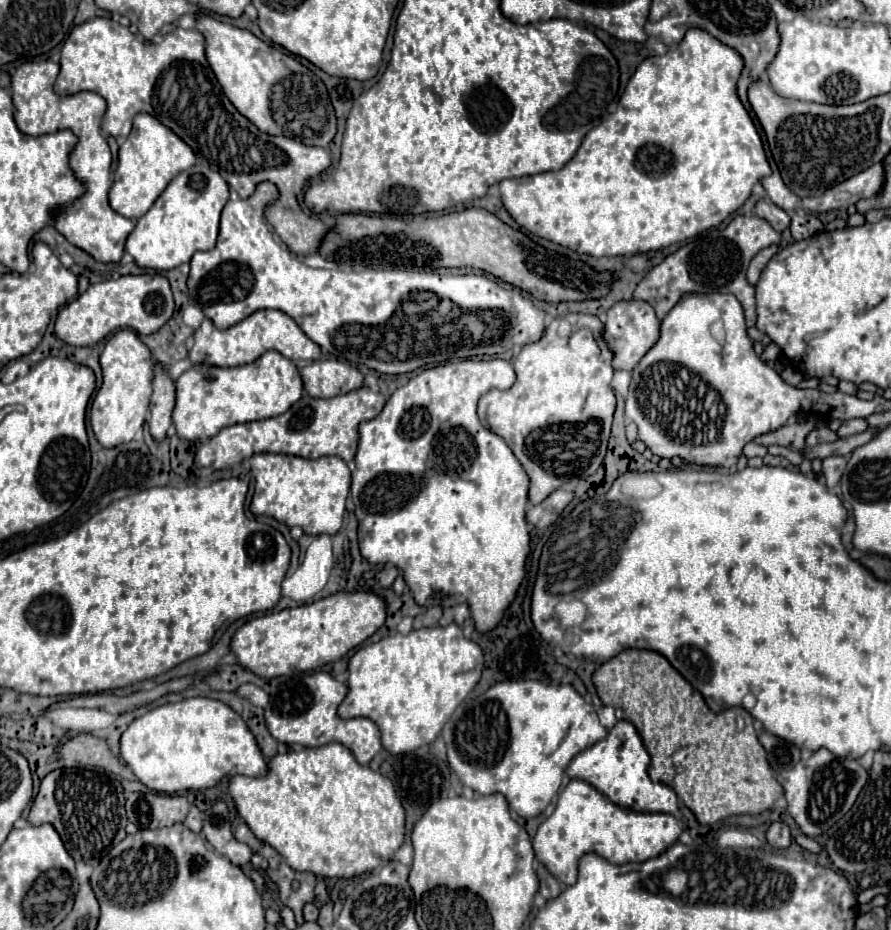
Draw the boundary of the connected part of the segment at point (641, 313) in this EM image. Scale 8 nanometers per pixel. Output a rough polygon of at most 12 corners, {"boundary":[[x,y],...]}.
{"boundary":[[646,301],[616,303],[604,339],[614,371],[630,371],[658,341]]}

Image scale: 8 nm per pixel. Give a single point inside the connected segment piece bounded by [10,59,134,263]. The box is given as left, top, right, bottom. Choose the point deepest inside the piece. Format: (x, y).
(91, 224)

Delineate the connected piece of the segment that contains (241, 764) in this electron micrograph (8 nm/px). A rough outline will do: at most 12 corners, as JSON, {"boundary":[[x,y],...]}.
{"boundary":[[208,697],[138,717],[120,739],[158,793],[264,777],[246,721]]}

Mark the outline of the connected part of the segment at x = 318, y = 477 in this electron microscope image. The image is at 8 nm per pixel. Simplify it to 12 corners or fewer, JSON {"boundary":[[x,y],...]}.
{"boundary":[[250,457],[250,511],[334,535],[350,469],[340,457]]}

